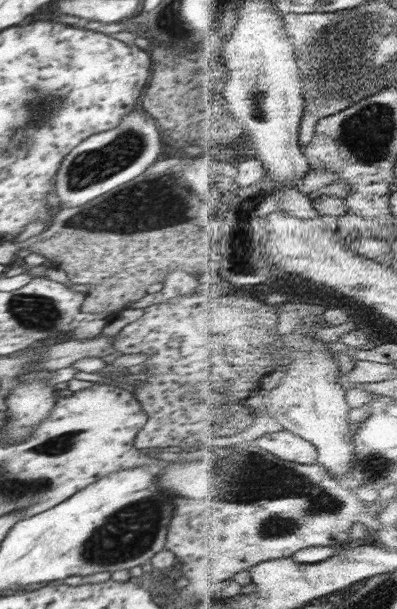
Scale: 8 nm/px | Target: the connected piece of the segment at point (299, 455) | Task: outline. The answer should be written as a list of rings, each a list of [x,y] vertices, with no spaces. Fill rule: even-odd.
[[[285,429],[256,438],[257,446],[281,456],[284,460],[302,464],[319,462],[319,448],[311,441]]]

